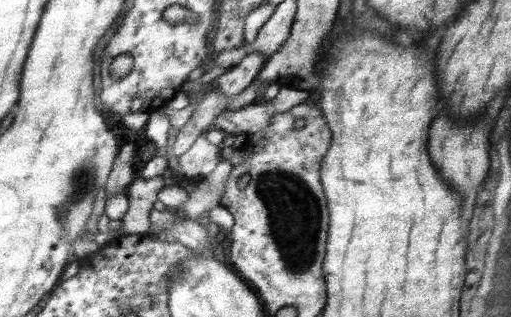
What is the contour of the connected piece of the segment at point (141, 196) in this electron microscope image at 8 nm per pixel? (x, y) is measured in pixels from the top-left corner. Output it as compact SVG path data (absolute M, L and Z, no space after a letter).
M162 176L145 179L136 178L128 187L128 210L125 217L121 218L121 235L143 234L151 226L149 213L157 201L157 194L164 186Z

